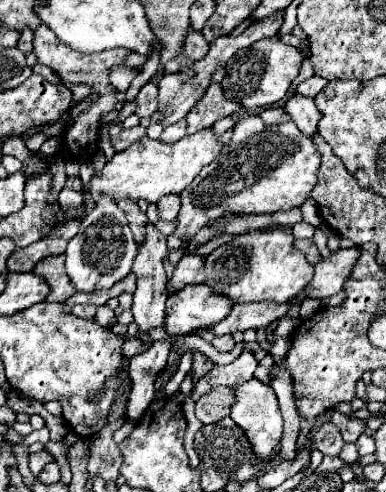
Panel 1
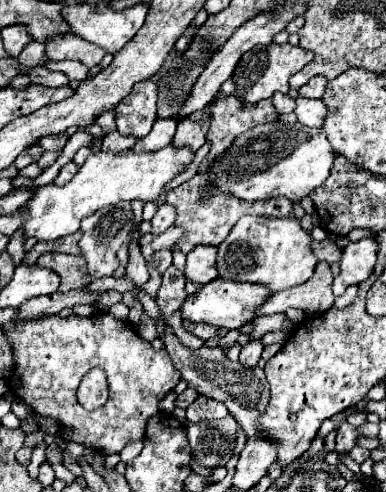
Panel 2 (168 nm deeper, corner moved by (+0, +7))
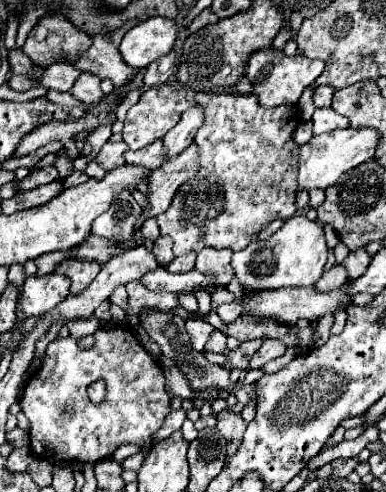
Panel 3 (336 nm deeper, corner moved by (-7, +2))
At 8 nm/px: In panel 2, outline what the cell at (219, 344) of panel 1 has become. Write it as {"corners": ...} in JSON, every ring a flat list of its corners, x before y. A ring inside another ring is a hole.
{"corners":[[184,320,184,328,190,332,190,334,194,334,194,336,198,336,198,338,202,338,202,340,208,340,208,338,214,338,214,334,216,334,216,326,210,326,210,324,192,324,190,320]]}

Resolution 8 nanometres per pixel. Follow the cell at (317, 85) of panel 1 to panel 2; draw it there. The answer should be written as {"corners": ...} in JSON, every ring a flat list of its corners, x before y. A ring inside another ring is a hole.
{"corners":[[314,76,312,80,308,80,308,84,304,84,298,92,304,98,322,98,324,90,326,90,326,78,324,76]]}

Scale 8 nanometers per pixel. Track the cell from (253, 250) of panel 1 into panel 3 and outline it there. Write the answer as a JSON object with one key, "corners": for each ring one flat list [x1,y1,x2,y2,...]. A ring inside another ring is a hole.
{"corners":[[295,215,283,223,269,239,251,241,245,249,233,253,235,277,243,289,279,289,279,287,313,287,323,275,327,263,327,243,323,229,305,215]]}

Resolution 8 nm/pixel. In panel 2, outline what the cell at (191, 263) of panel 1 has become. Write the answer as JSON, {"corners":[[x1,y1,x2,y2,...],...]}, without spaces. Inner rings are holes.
{"corners":[[196,246,188,254,186,262,186,280,194,284,208,284,218,278,216,270,216,246]]}

